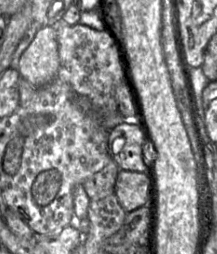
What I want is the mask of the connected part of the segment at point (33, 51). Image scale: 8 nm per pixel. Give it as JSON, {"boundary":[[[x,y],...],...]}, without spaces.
{"boundary":[[[53,26],[42,27],[36,32],[32,42],[17,61],[16,68],[20,77],[35,89],[49,84],[57,77],[59,54]]]}

